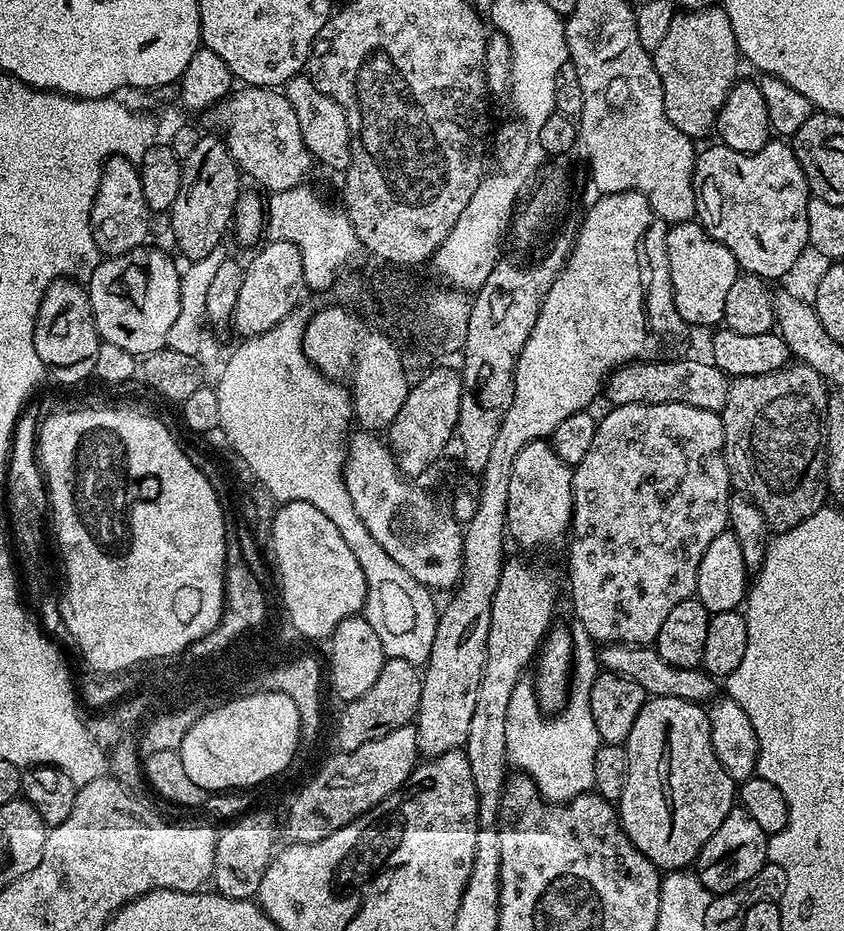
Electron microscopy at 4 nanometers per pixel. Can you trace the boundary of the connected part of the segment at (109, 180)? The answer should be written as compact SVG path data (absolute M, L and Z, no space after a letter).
M110 156L94 194L94 206L90 210L90 222L94 242L105 257L124 256L141 247L150 233L150 213L146 198L142 198L142 182L139 167L124 156Z

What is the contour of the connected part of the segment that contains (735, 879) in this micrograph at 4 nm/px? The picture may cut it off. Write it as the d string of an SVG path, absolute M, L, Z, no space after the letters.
M733 807L732 812L722 818L722 826L710 834L706 846L702 846L694 861L694 871L705 890L713 894L732 892L754 878L754 874L761 872L764 865L769 863L768 837L769 833L764 832L754 818L750 818L745 808Z

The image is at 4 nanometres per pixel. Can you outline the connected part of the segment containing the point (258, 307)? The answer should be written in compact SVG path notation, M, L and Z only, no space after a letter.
M288 242L265 243L252 260L245 265L242 288L238 294L233 325L247 338L265 333L291 315L308 292L302 254L298 247Z

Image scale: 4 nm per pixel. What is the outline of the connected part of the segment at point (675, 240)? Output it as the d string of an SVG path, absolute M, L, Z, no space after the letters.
M687 220L673 224L666 234L666 258L670 266L670 282L674 294L674 306L684 323L719 325L726 310L726 293L734 286L738 265L734 254L722 246L698 222Z

